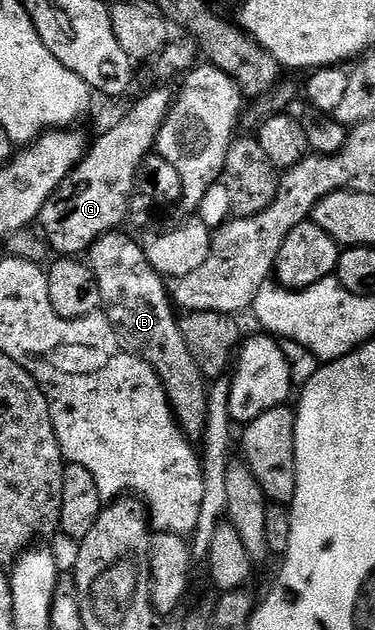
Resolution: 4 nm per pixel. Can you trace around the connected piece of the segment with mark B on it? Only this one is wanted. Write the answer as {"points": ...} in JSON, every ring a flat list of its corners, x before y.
{"points":[[125,232,103,234,101,238,86,251,86,261,91,266,94,276,98,280,98,292,102,292,100,305,103,313,107,314,112,327,120,335,120,341,133,354,137,354,160,377,162,388,166,392,169,404,172,405,172,415,180,425,180,431,187,434,189,439,203,439,208,415,209,383,203,372,198,368,194,356,190,356,190,348,186,348,186,340,182,336,180,318,173,303,169,287,163,274,159,274,150,264,148,251,143,245,139,246,130,235]]}

